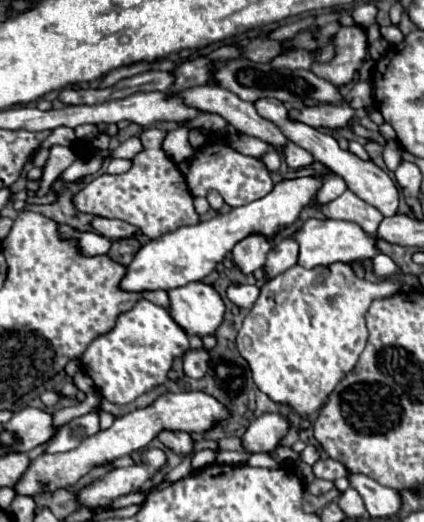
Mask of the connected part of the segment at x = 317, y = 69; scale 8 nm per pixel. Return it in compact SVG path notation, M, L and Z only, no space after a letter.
M360 26L340 28L332 36L332 46L336 50L334 58L330 62L314 62L310 66L310 72L314 72L318 78L328 80L336 88L342 88L352 82L352 78L356 78L356 72L366 58L366 32Z

